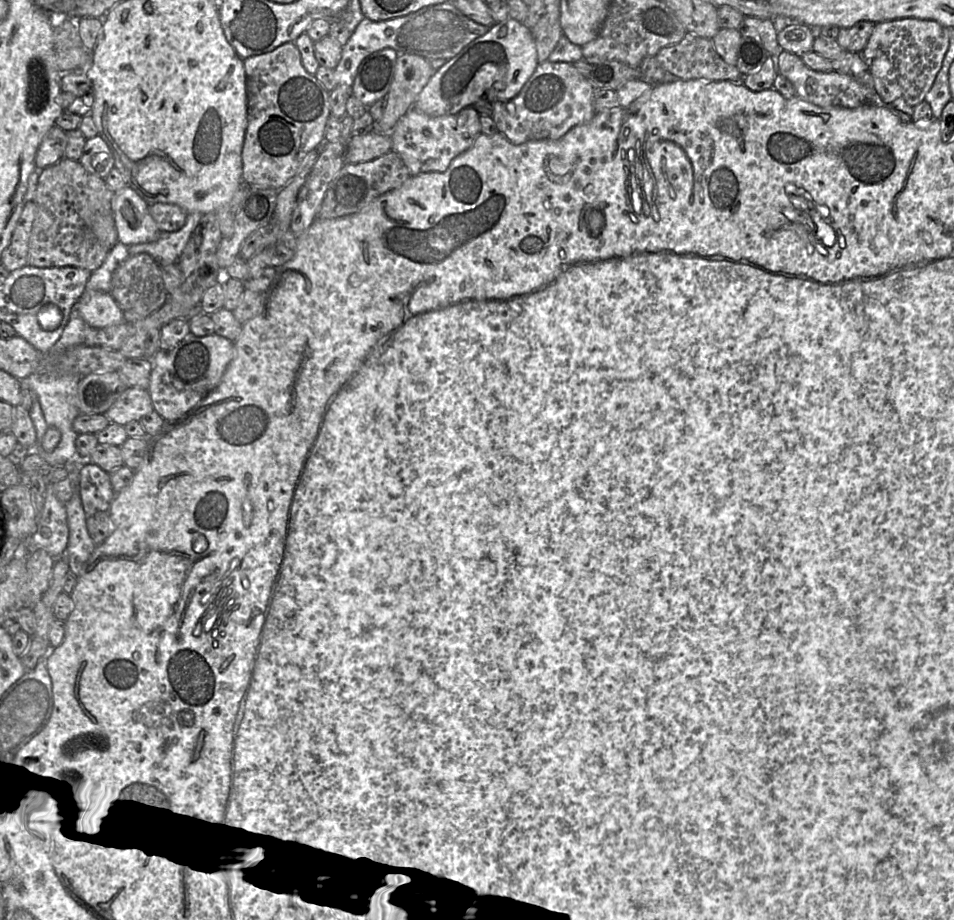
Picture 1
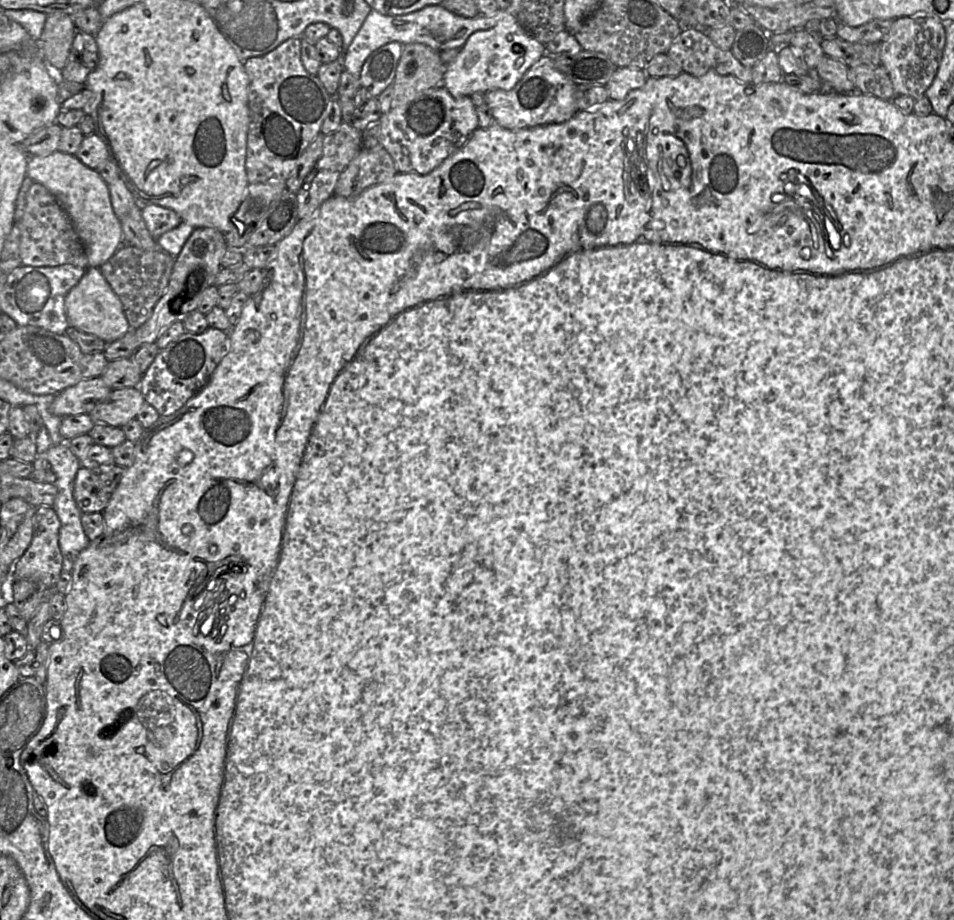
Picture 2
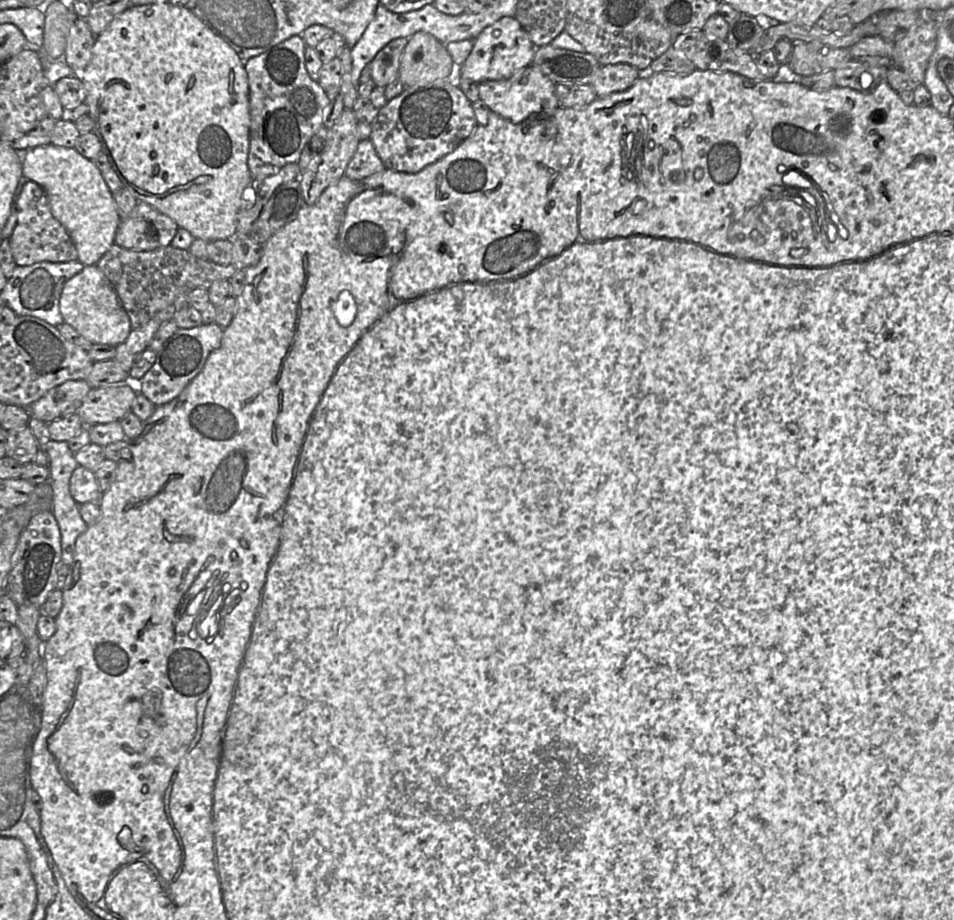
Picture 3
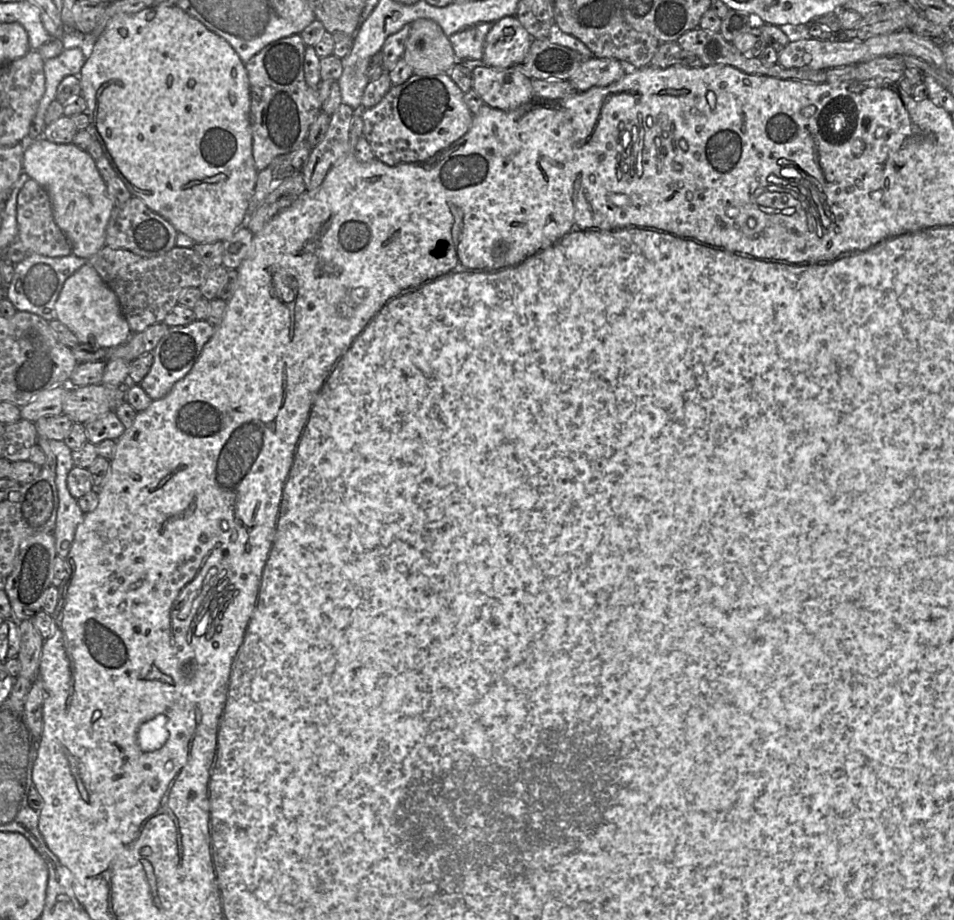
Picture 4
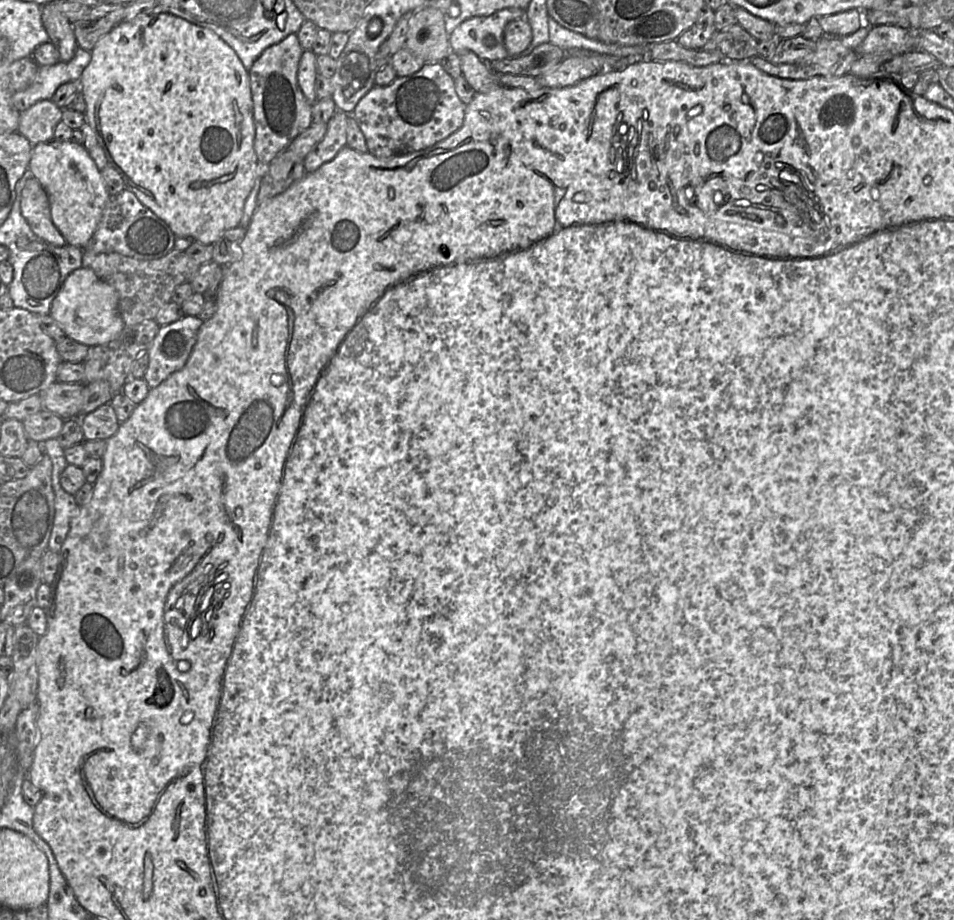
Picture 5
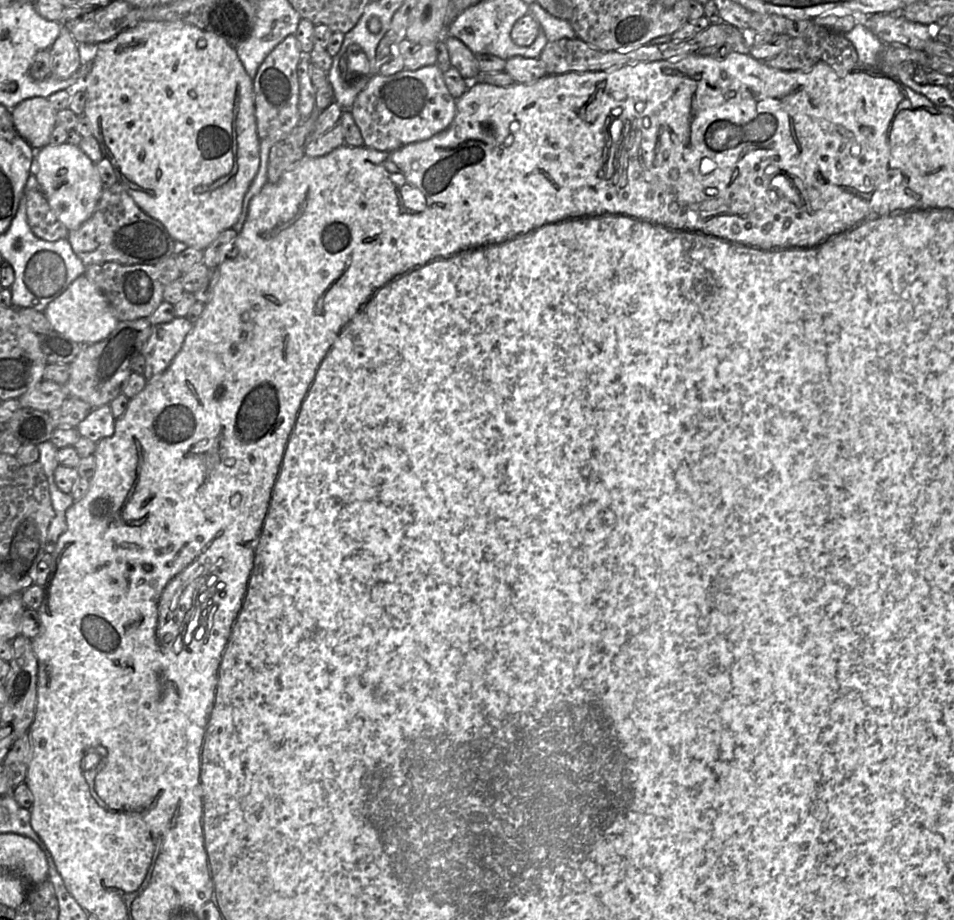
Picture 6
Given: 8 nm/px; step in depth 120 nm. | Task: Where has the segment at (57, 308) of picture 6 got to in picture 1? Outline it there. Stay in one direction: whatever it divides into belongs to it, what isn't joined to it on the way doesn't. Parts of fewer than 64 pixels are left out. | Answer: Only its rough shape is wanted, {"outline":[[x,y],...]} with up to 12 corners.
{"outline":[[85,290],[77,302],[93,328],[125,321],[111,293]]}

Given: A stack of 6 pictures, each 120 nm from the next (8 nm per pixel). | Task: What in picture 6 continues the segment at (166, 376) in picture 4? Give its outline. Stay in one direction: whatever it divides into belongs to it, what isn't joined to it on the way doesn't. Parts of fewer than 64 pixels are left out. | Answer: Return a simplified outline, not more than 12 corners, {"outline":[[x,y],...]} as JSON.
{"outline":[[186,317],[152,327],[142,350],[148,381],[168,369],[193,328]]}

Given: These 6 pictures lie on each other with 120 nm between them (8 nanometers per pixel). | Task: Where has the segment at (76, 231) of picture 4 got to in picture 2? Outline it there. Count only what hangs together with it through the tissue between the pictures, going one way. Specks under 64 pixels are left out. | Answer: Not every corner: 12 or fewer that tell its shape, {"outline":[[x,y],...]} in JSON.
{"outline":[[57,150],[30,156],[26,175],[68,214],[89,267],[123,245],[97,170]]}

